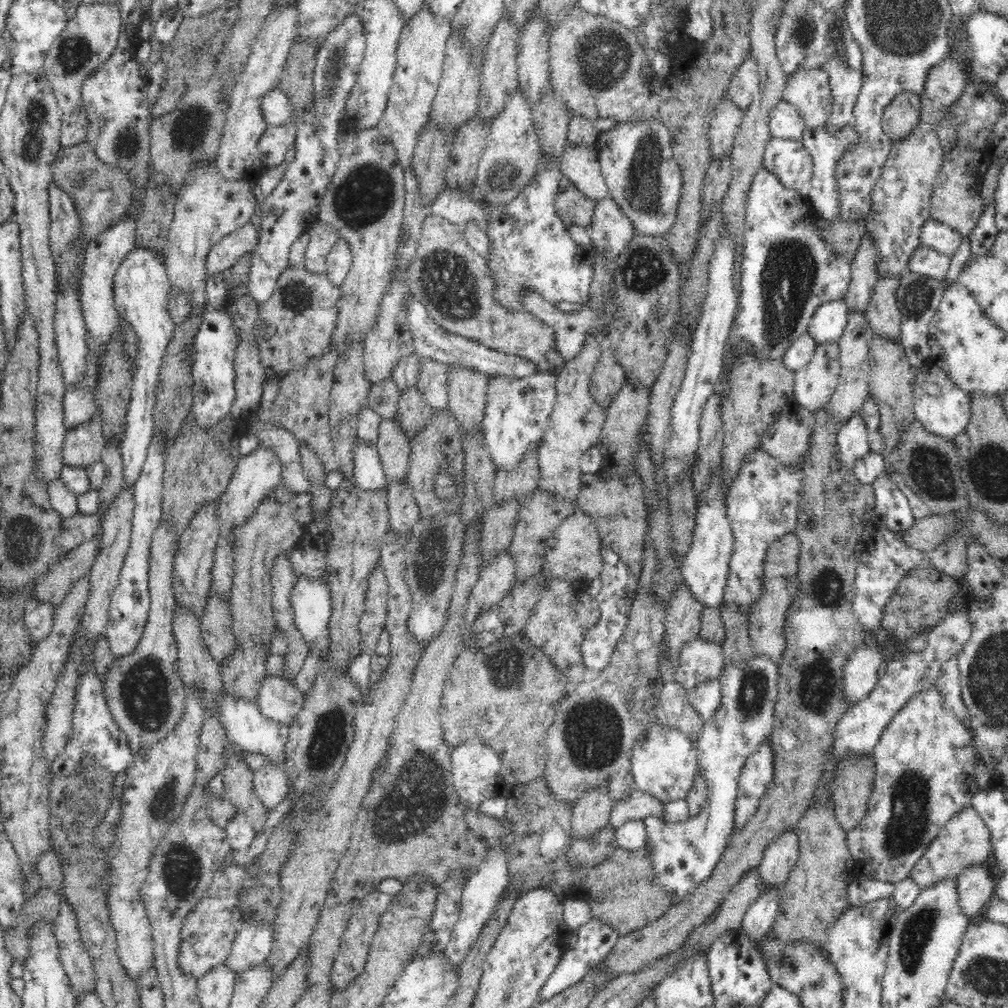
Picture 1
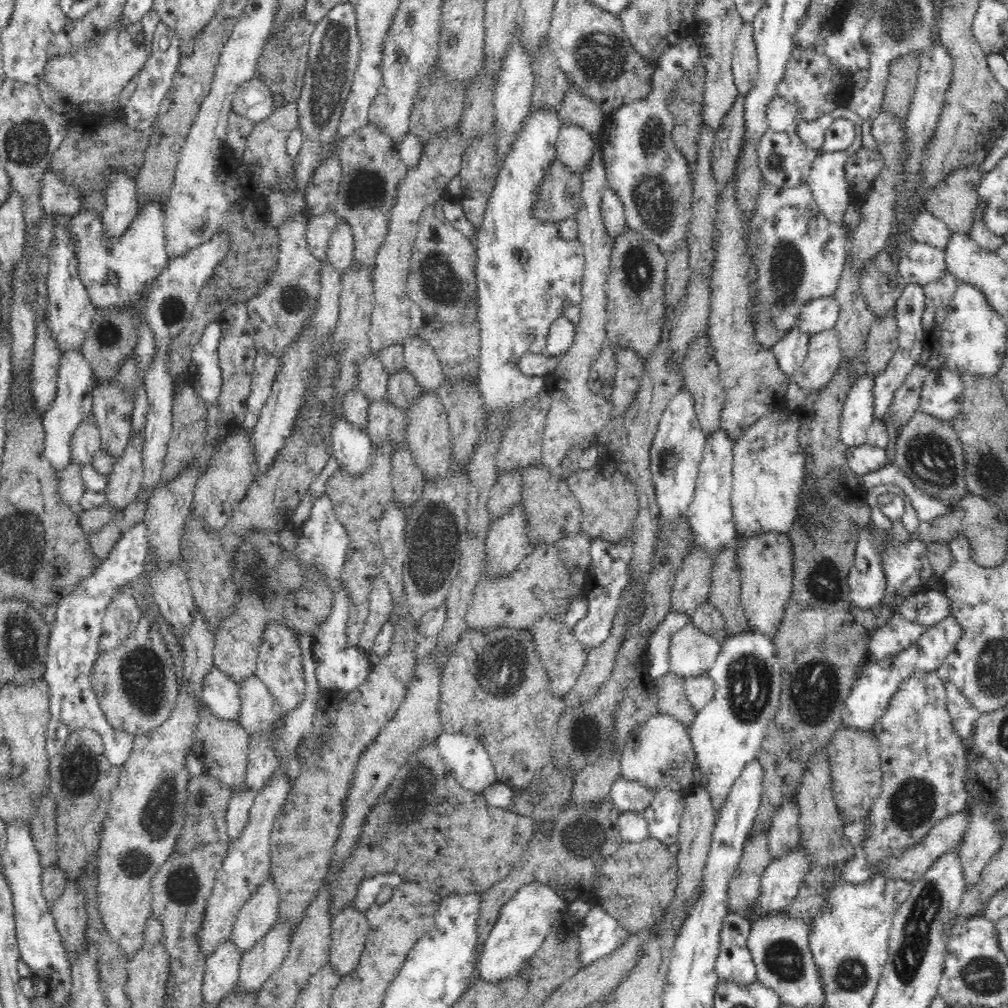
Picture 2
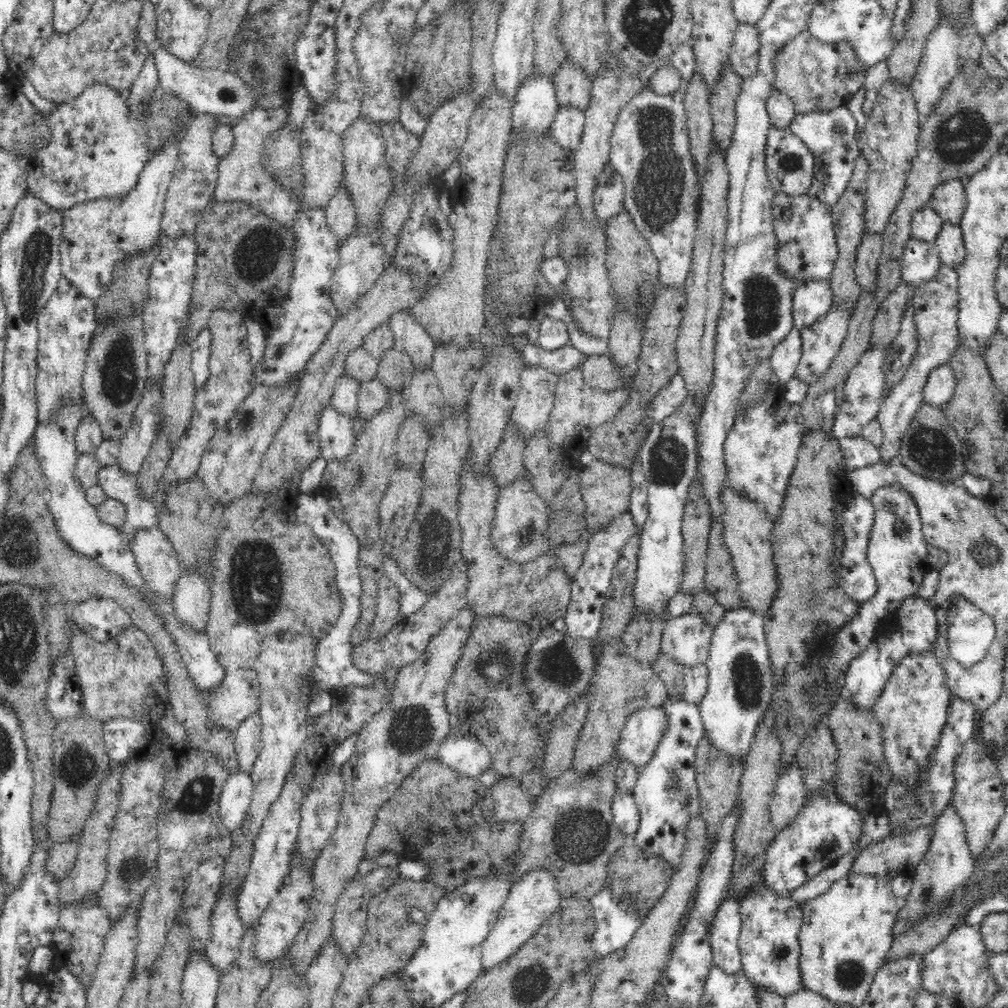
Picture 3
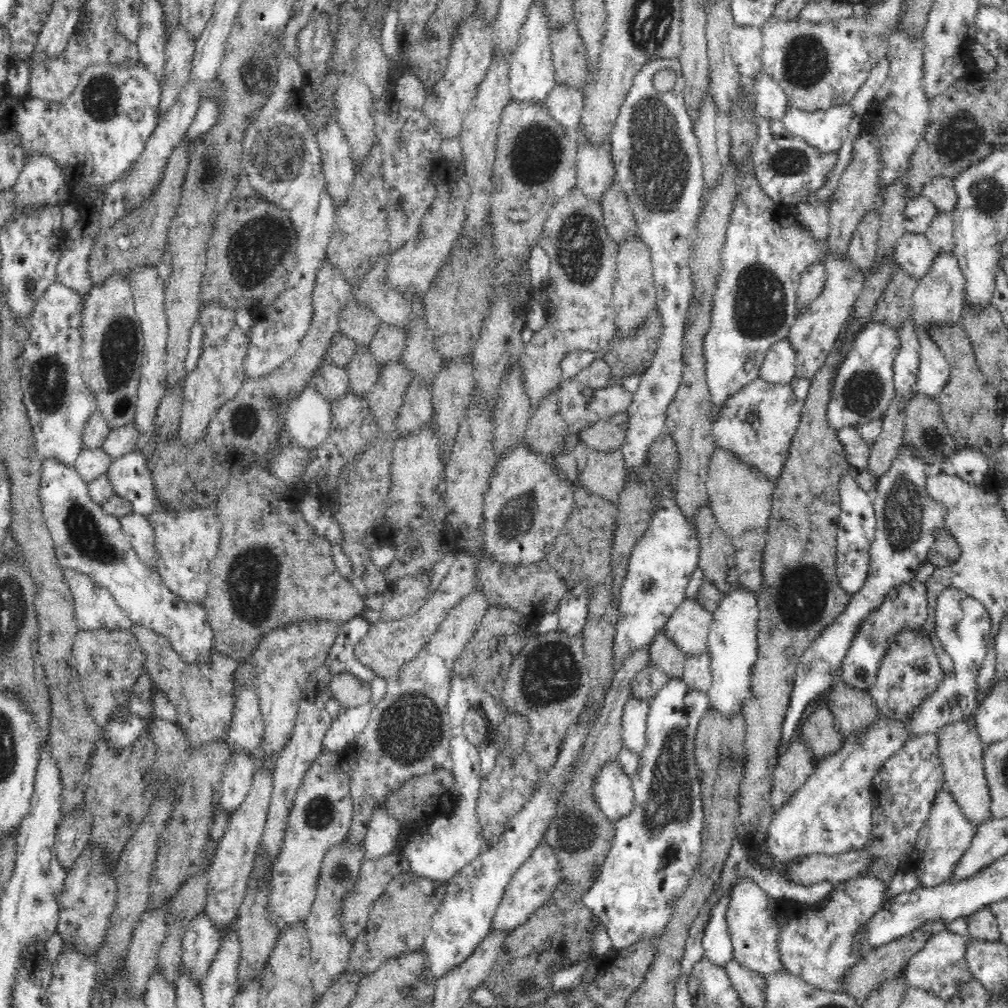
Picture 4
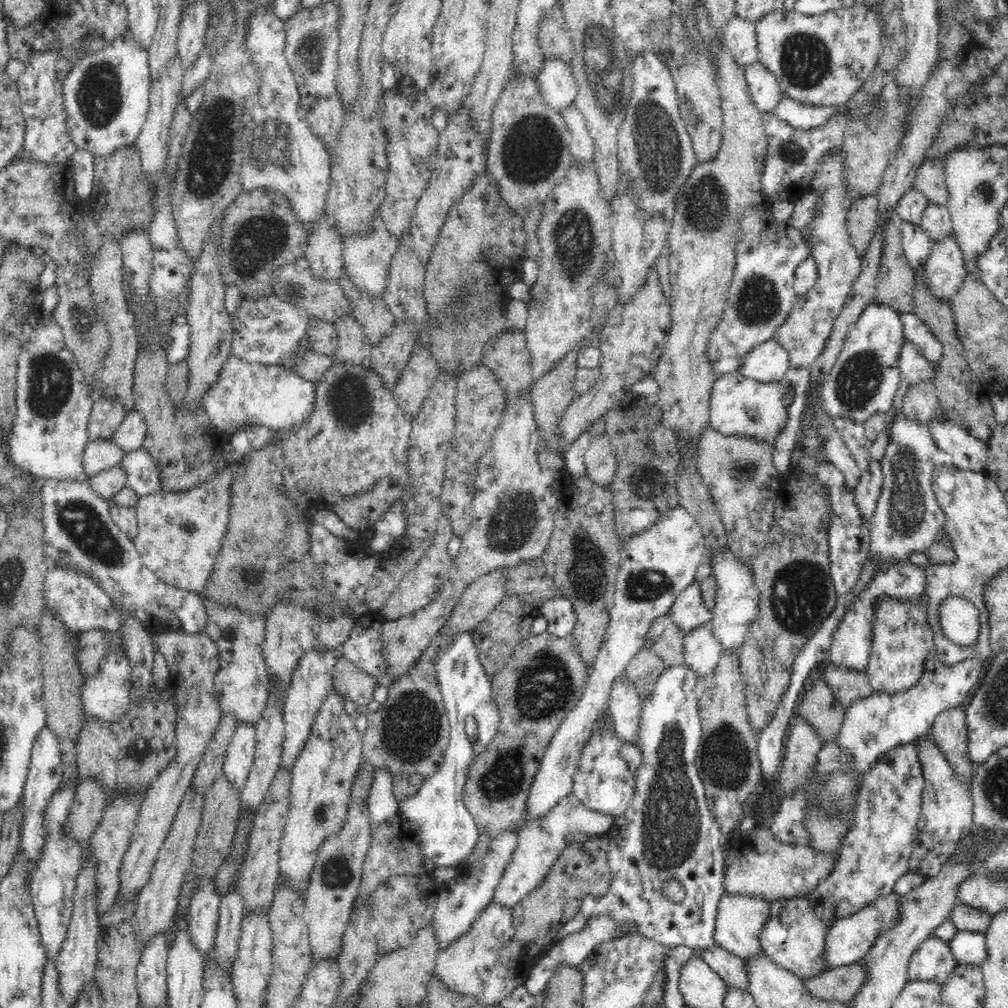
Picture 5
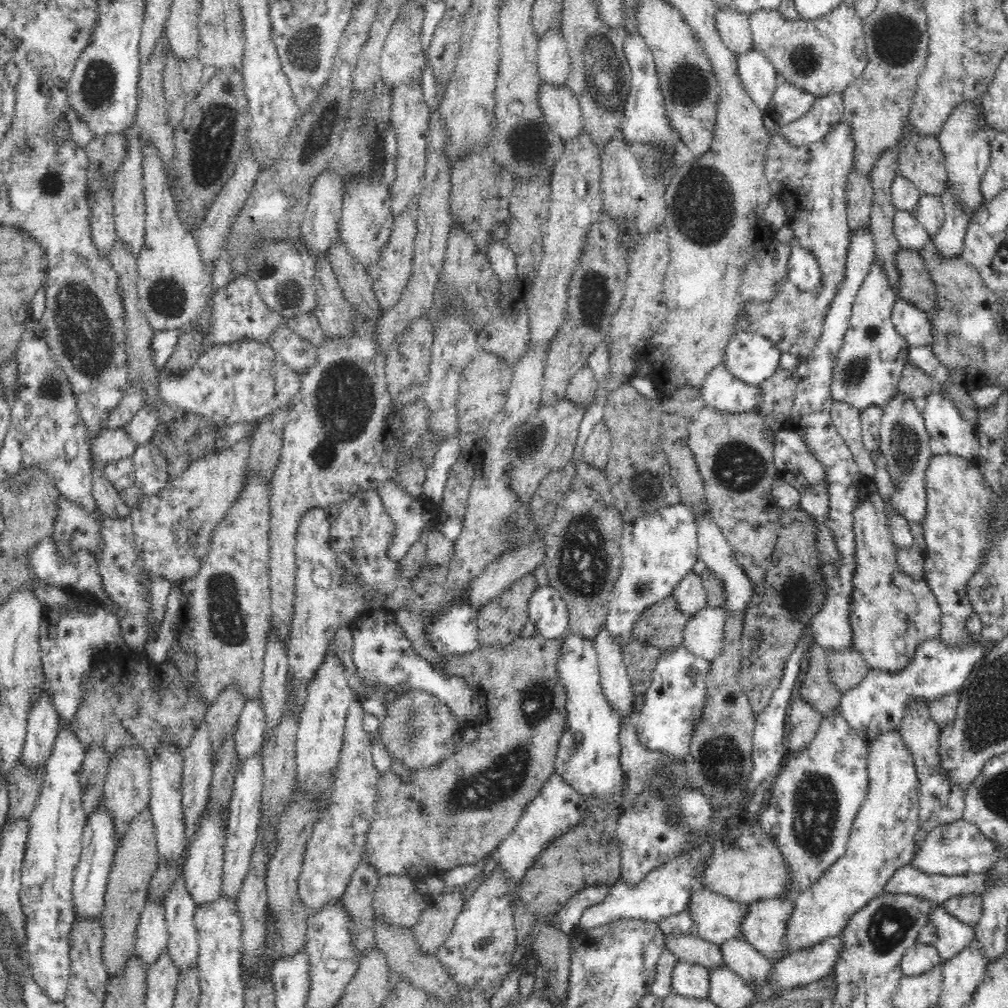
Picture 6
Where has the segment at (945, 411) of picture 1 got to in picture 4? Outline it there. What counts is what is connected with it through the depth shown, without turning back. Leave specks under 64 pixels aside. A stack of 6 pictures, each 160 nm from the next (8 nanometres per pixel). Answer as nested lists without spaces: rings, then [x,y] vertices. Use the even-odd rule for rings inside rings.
[[[916,324],[913,327],[920,343],[919,355],[921,358],[916,390],[920,393],[926,393],[928,396],[937,397],[943,392],[950,380],[950,366],[945,354],[927,330]]]

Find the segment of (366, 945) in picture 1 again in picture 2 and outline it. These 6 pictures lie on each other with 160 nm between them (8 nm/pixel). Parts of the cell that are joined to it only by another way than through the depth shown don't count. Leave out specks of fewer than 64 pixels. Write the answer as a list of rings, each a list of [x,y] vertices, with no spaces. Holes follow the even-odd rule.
[[[354,899],[347,907],[341,908],[331,921],[329,965],[342,978],[358,966],[369,924],[366,915],[358,911]]]

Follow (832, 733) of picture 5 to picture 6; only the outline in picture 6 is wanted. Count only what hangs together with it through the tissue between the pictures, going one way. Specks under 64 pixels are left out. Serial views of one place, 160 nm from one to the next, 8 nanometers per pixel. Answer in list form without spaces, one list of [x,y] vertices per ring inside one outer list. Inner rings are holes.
[[[816,641],[807,648],[810,651],[808,671],[801,686],[798,686],[802,699],[811,707],[826,716],[832,709],[840,709],[841,693],[831,681],[827,654]]]

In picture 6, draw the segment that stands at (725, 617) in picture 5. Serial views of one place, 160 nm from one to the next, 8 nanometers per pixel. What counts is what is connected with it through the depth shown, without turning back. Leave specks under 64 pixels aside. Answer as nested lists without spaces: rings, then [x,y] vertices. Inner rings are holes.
[[[704,512],[704,514],[695,514],[697,525],[697,539],[699,548],[699,559],[705,562],[705,565],[722,581],[724,581],[724,591],[726,591],[726,604],[724,610],[727,615],[744,615],[745,610],[749,607],[752,597],[755,593],[755,585],[746,576],[739,564],[733,559],[733,552],[731,546],[728,544],[726,537],[722,534],[720,527],[713,522],[711,514]]]

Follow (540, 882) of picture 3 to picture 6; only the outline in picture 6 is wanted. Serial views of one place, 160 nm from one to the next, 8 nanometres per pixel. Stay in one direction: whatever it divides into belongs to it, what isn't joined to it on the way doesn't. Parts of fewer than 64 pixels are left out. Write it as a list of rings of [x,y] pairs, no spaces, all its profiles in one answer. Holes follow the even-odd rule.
[[[554,774],[544,782],[542,790],[534,800],[530,801],[519,816],[514,830],[500,843],[496,854],[500,860],[501,868],[504,869],[506,877],[514,883],[522,882],[526,871],[538,860],[542,850],[548,848],[549,842],[565,835],[579,820],[582,820],[585,811],[583,797],[571,788],[560,774]]]

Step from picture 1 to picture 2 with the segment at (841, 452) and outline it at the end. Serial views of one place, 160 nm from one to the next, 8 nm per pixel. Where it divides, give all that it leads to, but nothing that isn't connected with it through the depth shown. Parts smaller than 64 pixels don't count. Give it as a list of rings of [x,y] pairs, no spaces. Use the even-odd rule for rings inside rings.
[[[864,374],[848,391],[839,424],[840,438],[847,447],[866,443],[867,428],[875,419],[874,386],[875,377]]]

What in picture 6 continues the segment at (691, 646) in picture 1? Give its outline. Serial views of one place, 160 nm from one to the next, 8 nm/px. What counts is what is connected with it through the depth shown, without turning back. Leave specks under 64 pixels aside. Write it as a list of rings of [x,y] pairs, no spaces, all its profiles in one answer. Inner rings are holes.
[[[694,572],[688,573],[677,584],[672,594],[674,599],[678,601],[678,607],[684,611],[684,614],[688,615],[688,618],[707,605],[706,591],[701,582],[701,577]]]

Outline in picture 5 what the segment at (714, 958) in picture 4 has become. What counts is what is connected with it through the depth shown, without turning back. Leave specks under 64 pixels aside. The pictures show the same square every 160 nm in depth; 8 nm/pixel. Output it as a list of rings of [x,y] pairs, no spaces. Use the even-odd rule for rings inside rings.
[[[682,663],[679,665],[674,665],[674,666],[669,666],[665,667],[665,669],[661,672],[661,675],[657,678],[656,684],[654,685],[654,688],[652,689],[652,692],[645,698],[643,699],[643,709],[642,709],[642,716],[641,716],[641,722],[640,722],[640,730],[639,730],[639,738],[638,738],[638,743],[640,744],[642,748],[642,753],[643,753],[643,760],[642,760],[642,765],[638,770],[635,772],[635,796],[632,804],[626,808],[624,811],[624,814],[622,816],[615,817],[615,820],[613,821],[613,824],[610,828],[610,830],[607,832],[608,835],[610,835],[610,844],[609,844],[609,866],[610,870],[612,871],[612,884],[610,884],[610,887],[608,888],[608,892],[606,894],[601,895],[601,896],[595,896],[594,894],[586,894],[584,898],[582,898],[582,904],[581,904],[581,911],[586,915],[587,917],[591,916],[600,916],[600,915],[610,915],[610,917],[614,918],[614,921],[616,923],[623,925],[626,922],[634,923],[634,930],[632,932],[625,932],[625,930],[618,930],[618,937],[620,935],[624,935],[626,933],[633,933],[634,931],[638,931],[638,933],[643,934],[644,936],[648,937],[648,939],[652,939],[653,941],[656,941],[657,943],[662,943],[665,947],[671,948],[671,947],[677,947],[680,945],[686,945],[689,946],[690,948],[694,948],[697,950],[700,949],[707,949],[713,946],[716,946],[716,941],[715,941],[715,920],[717,917],[717,910],[718,910],[718,905],[721,899],[721,896],[726,893],[725,888],[723,885],[723,880],[724,880],[724,869],[725,869],[725,860],[724,860],[724,840],[722,836],[722,831],[720,831],[720,825],[718,825],[718,821],[716,821],[715,816],[712,815],[712,811],[710,811],[710,805],[708,804],[708,800],[705,794],[705,787],[704,784],[702,783],[702,778],[699,776],[699,772],[697,771],[695,760],[696,756],[699,750],[699,745],[701,742],[702,734],[703,734],[703,727],[701,724],[701,717],[699,716],[699,700],[700,697],[702,696],[702,693],[706,690],[707,687],[707,682],[702,678],[702,676],[696,675],[696,671],[694,669],[688,667],[686,663]],[[668,879],[678,879],[680,883],[682,883],[682,888],[684,888],[684,891],[686,891],[686,896],[685,899],[682,900],[682,902],[672,902],[665,894],[663,894],[661,886],[664,881],[667,881]]]

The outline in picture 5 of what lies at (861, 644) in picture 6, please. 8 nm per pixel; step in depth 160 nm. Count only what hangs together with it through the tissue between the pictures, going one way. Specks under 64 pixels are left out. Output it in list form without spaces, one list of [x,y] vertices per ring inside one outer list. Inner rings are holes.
[[[870,460],[870,468],[864,471],[855,488],[855,501],[864,521],[871,525],[883,484],[883,470],[880,462]],[[924,594],[917,600],[903,600],[892,597],[880,597],[875,602],[875,617],[871,624],[871,653],[865,668],[866,674],[874,691],[880,693],[895,693],[913,687],[920,680],[924,672],[924,663],[927,658],[934,657],[935,640],[932,627],[928,623],[928,595]]]

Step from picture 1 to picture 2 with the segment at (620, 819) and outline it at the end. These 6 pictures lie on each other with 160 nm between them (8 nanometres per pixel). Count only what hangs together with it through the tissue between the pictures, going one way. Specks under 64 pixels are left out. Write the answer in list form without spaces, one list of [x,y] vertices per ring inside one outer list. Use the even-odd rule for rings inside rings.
[[[618,776],[612,784],[609,799],[614,803],[618,812],[630,811],[642,815],[645,808],[654,801],[655,796],[654,791],[646,786]]]

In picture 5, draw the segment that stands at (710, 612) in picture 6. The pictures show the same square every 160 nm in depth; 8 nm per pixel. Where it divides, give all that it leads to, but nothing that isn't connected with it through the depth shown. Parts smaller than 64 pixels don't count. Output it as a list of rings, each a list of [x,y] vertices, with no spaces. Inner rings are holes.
[[[711,620],[698,625],[694,630],[685,633],[683,640],[685,663],[702,678],[712,675],[723,653],[721,647],[722,643],[714,639]]]

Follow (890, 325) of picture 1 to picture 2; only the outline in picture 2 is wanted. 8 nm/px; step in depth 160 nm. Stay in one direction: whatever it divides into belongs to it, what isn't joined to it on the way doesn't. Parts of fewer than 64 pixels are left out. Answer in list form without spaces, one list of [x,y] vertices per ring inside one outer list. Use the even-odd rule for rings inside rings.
[[[885,250],[862,268],[859,284],[870,311],[881,318],[895,312],[898,298],[907,286],[900,277],[898,264]]]

